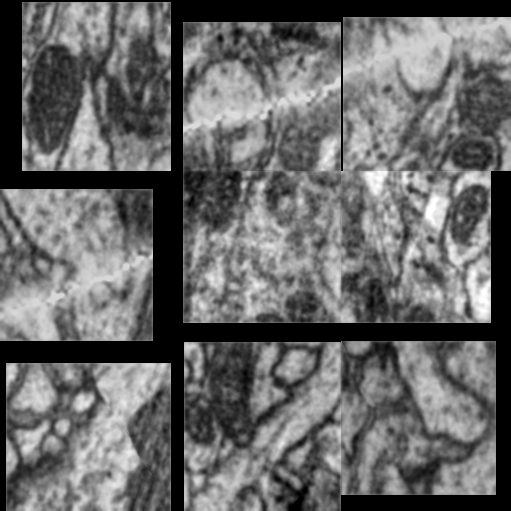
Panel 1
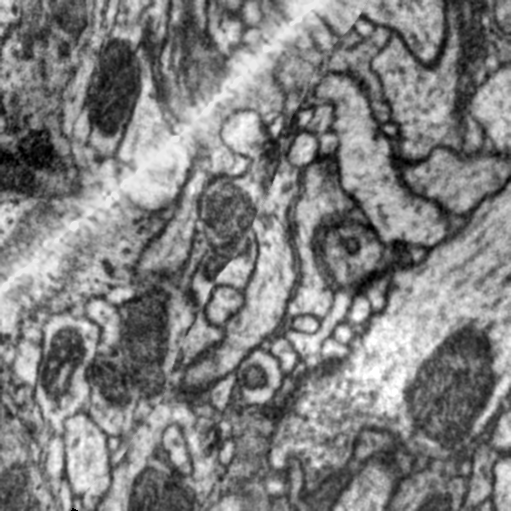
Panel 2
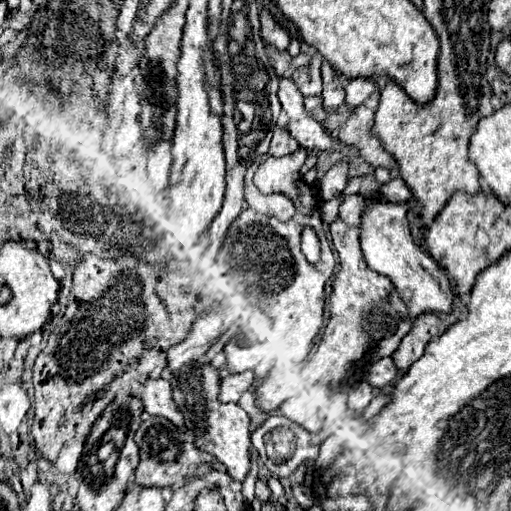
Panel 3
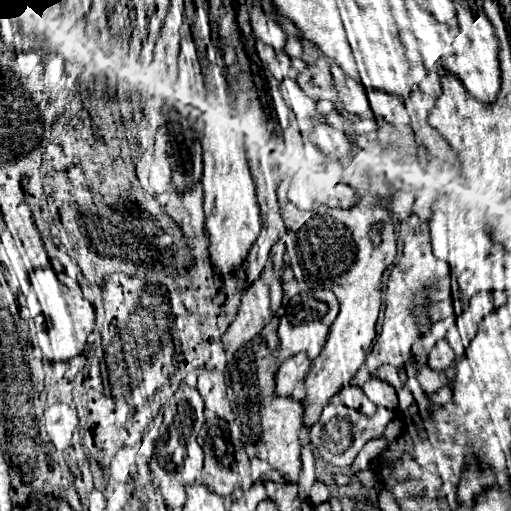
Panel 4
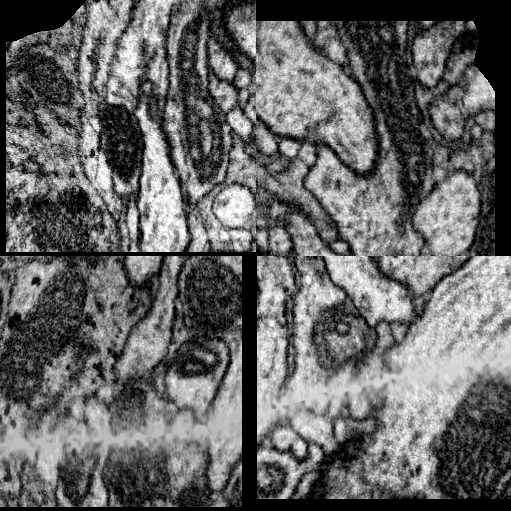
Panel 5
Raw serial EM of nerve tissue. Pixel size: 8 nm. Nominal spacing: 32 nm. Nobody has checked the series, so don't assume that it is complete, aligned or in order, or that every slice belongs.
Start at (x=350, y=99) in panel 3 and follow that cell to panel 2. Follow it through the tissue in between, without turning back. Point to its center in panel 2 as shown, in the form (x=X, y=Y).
(x=363, y=28)

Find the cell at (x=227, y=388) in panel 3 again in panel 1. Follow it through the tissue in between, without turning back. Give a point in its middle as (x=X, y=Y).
(x=297, y=363)

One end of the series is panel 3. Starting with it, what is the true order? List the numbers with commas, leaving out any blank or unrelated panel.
3, 4, 5, 2, 1

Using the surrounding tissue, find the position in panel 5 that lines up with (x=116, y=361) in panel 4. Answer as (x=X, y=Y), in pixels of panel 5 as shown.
(x=18, y=363)

